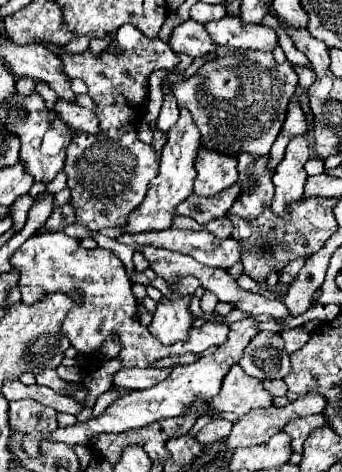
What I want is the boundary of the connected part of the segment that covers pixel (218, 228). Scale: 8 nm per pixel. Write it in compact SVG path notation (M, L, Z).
M220 217L218 221L210 221L206 225L206 229L216 235L216 241L222 241L222 239L230 237L230 233L232 233L232 221L228 217Z

